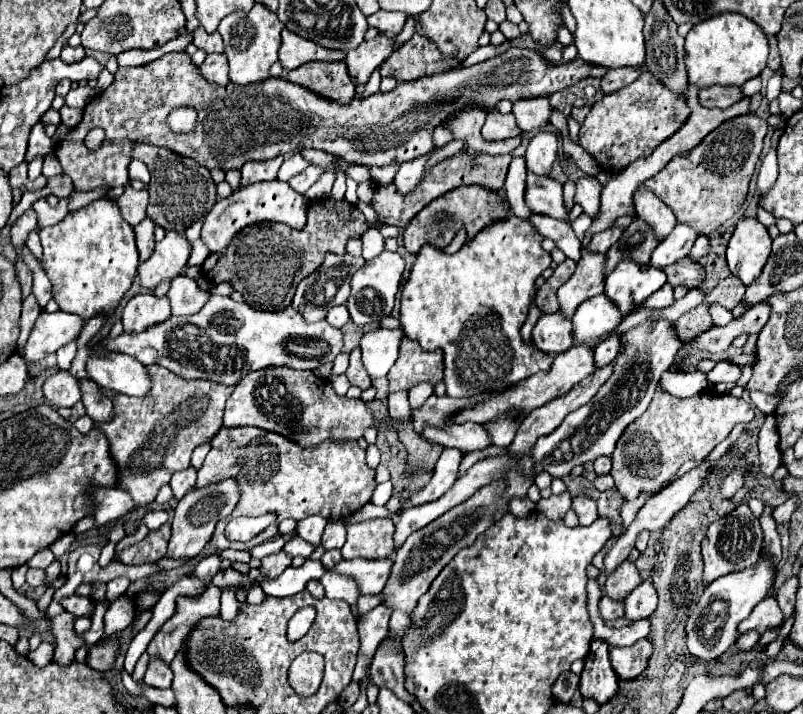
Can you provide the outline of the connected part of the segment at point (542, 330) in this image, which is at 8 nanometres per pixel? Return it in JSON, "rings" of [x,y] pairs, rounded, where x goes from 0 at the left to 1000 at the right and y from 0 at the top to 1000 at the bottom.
{"rings":[[[672,440],[665,462],[663,462],[663,479],[675,493],[695,496],[712,485],[712,451],[702,448],[702,443],[692,440]]]}

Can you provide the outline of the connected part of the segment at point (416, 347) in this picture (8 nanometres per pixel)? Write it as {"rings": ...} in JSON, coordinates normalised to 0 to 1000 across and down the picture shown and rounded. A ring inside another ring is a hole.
{"rings":[[[503,471],[493,510],[483,521],[483,549],[506,549],[516,538],[535,535],[543,541],[553,529],[553,496],[550,490],[531,493],[526,485]]]}

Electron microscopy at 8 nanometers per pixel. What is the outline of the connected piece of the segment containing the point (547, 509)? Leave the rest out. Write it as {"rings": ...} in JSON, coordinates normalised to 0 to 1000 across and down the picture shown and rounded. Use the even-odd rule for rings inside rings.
{"rings":[[[697,692],[697,695],[685,695],[685,697],[675,697],[670,703],[670,714],[685,725],[685,728],[700,728],[702,720],[712,711],[712,695],[710,692]]]}

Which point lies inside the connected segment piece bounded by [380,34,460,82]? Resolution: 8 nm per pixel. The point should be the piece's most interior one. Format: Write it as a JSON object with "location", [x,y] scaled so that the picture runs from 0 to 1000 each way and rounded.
{"location":[521,80]}

